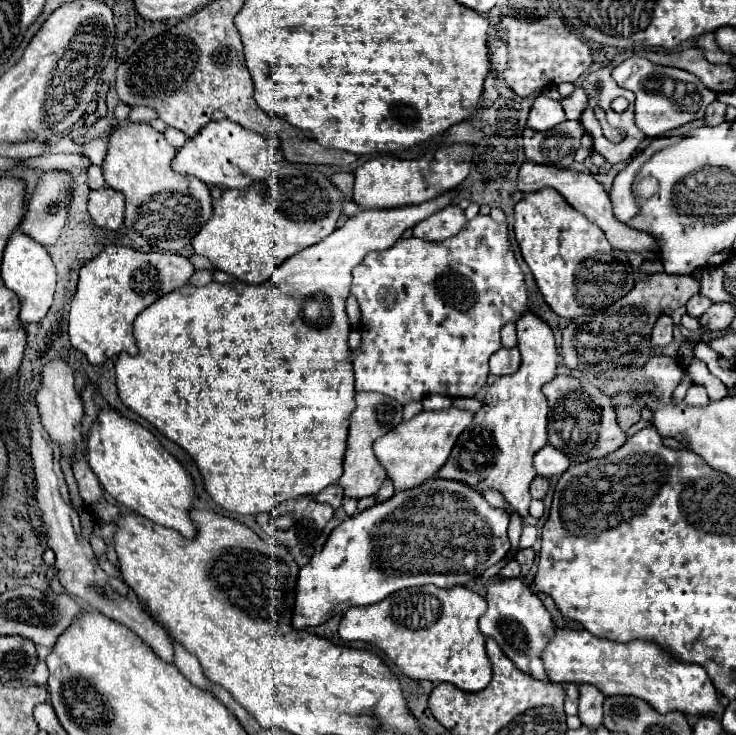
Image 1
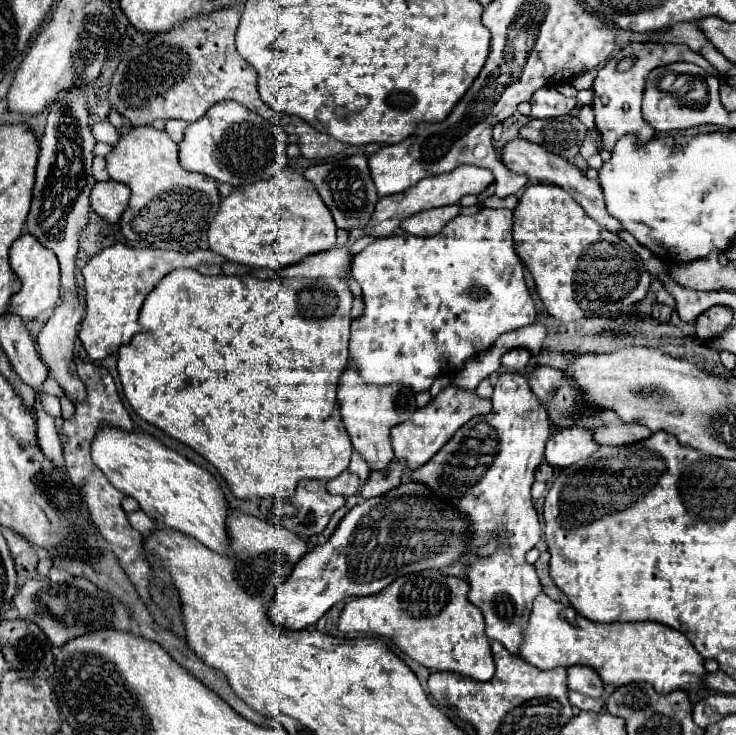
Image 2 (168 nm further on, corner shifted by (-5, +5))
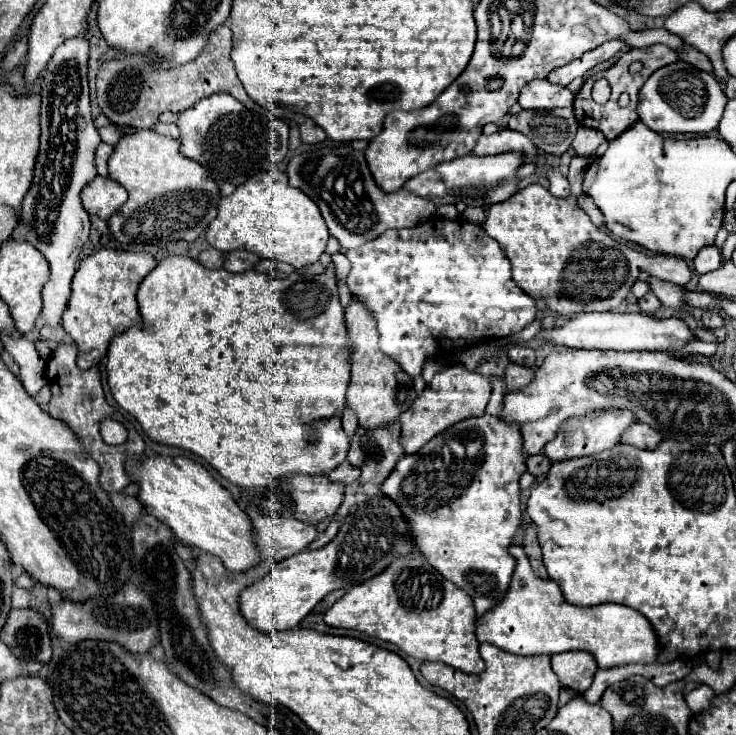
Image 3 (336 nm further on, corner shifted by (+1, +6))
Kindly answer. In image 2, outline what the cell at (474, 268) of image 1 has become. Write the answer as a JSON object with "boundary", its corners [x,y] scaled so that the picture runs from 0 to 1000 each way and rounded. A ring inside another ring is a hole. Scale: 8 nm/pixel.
{"boundary":[[[656,283],[651,286],[645,294],[621,294],[615,297],[615,302],[610,302],[610,307],[605,307],[605,313],[599,313],[599,318],[588,318],[588,321],[561,321],[561,318],[545,318],[537,316],[526,324],[512,324],[510,329],[504,329],[490,346],[480,348],[477,356],[477,370],[482,376],[482,381],[488,384],[490,395],[493,395],[493,411],[496,411],[496,422],[488,433],[480,435],[477,441],[477,465],[474,465],[474,482],[488,503],[488,512],[499,520],[507,522],[531,522],[531,520],[548,520],[556,522],[564,533],[575,533],[583,531],[583,525],[588,522],[588,517],[605,506],[605,503],[621,503],[629,498],[629,493],[640,484],[648,484],[651,479],[662,479],[670,465],[692,449],[702,449],[711,444],[719,444],[727,438],[727,416],[724,416],[724,405],[713,389],[713,376],[711,376],[711,359],[702,351],[700,340],[697,340],[697,327],[694,327],[694,305],[697,305],[697,288],[694,286],[667,286],[667,283]]]}

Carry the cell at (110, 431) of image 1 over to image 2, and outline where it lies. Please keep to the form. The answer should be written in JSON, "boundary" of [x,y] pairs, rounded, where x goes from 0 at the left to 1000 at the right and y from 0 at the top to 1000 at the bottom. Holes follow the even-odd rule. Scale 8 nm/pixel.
{"boundary":[[[137,582],[126,599],[124,620],[148,656],[173,675],[181,675],[200,702],[224,705],[224,716],[268,732],[298,754],[314,754],[308,729],[311,688],[298,656],[284,639],[257,629],[202,590],[167,588],[162,582]]]}

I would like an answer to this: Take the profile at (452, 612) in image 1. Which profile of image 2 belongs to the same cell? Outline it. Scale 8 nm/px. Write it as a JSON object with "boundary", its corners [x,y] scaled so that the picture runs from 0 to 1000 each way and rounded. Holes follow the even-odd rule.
{"boundary":[[[572,776],[567,781],[553,781],[548,786],[539,786],[539,792],[529,795],[510,811],[493,811],[471,819],[461,841],[461,857],[499,860],[529,868],[545,887],[586,912],[615,912],[643,925],[667,925],[674,907],[664,871],[656,860],[656,835],[635,816],[635,803],[637,795],[629,786],[602,781],[599,776]]]}

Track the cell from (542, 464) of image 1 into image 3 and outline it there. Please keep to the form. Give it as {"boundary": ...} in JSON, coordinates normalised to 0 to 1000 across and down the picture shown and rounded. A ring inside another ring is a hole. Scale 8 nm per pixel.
{"boundary":[[[825,556],[819,562],[806,562],[795,570],[781,570],[770,573],[765,584],[760,584],[757,595],[740,605],[738,616],[754,630],[754,627],[768,627],[768,624],[781,624],[781,622],[795,622],[795,619],[808,619],[822,611],[830,611],[841,603],[844,589],[860,576],[860,565],[852,556]]]}

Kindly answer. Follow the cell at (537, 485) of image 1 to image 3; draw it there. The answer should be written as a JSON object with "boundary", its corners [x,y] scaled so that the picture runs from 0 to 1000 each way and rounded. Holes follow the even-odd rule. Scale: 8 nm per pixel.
{"boundary":[[[738,616],[716,622],[716,641],[719,641],[721,646],[727,646],[727,649],[740,649],[740,646],[746,644],[746,638],[749,638],[749,627],[746,627]]]}

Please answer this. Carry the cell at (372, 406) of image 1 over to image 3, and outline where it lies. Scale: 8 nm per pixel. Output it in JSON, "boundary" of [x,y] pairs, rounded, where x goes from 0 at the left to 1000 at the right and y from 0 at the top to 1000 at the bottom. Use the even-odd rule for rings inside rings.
{"boundary":[[[480,407],[477,415],[469,420],[469,437],[474,459],[480,464],[480,478],[474,483],[477,518],[471,529],[471,554],[485,562],[490,581],[507,586],[518,578],[529,578],[542,570],[542,565],[558,554],[567,535],[561,529],[561,516],[553,513],[553,507],[542,507],[542,497],[515,480],[515,453],[510,453],[510,437],[504,437],[504,429],[499,426],[499,420],[493,420],[493,415],[488,415],[488,410]]]}

